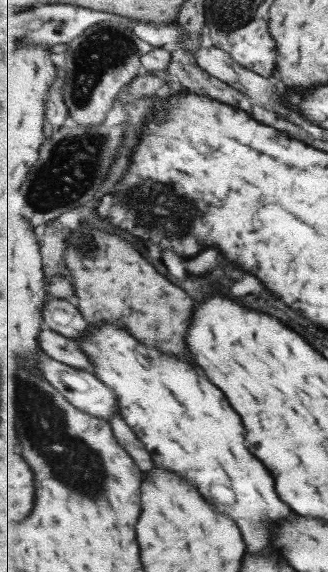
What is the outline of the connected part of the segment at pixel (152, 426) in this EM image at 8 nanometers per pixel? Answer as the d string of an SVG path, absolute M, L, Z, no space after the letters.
M101 324L91 325L89 333L77 342L81 350L89 356L93 362L93 372L99 380L103 380L113 392L119 396L119 411L125 420L131 424L135 434L145 442L147 450L151 452L155 462L161 462L161 466L169 466L169 470L177 470L177 474L185 474L191 482L197 482L205 494L213 494L213 488L225 486L237 496L223 496L223 498L209 498L209 502L217 502L221 510L225 508L225 514L229 514L241 530L245 530L245 542L249 542L249 552L271 552L271 530L269 522L279 522L283 518L293 516L295 512L279 498L275 490L275 478L267 470L267 466L257 460L255 454L245 446L245 426L241 416L231 408L225 394L209 382L207 376L199 374L199 370L171 353L165 353L157 347L149 347L141 343L125 325Z

